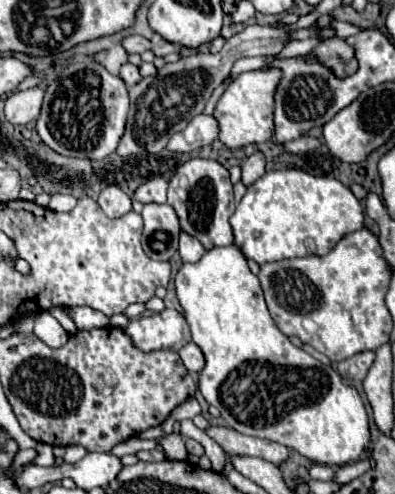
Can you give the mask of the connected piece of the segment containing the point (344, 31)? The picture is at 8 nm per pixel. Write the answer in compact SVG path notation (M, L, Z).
M335 21L335 23L331 23L331 27L337 29L337 35L339 35L339 37L351 37L351 35L355 35L357 31L361 31L359 27L355 27L355 25L351 25L351 23L343 23L343 21Z

